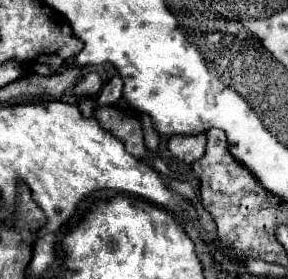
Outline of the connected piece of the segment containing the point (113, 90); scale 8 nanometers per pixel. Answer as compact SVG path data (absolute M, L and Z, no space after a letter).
M115 75L106 83L100 91L95 107L115 104L123 92L123 81L119 75Z

